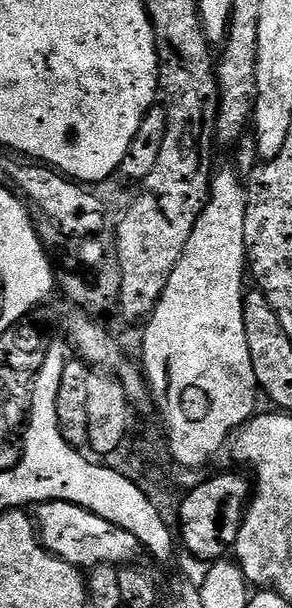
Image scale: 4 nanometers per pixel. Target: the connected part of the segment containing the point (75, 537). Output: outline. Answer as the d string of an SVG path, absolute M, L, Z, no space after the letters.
M71 502L41 503L36 510L36 533L41 538L42 545L51 554L79 568L91 568L98 563L110 563L114 567L121 568L127 564L137 563L138 554L143 553L142 545L138 543L136 536L132 536L132 532L124 532L124 528L116 528L116 524L108 524L108 520L100 520L100 516Z

